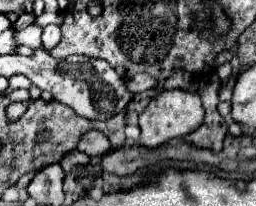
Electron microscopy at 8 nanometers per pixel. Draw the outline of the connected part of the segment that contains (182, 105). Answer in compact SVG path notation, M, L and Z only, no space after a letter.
M164 89L156 97L150 99L148 107L138 115L138 125L142 129L140 145L158 147L170 139L180 139L186 133L192 133L204 121L204 107L198 93L190 93L184 89Z

